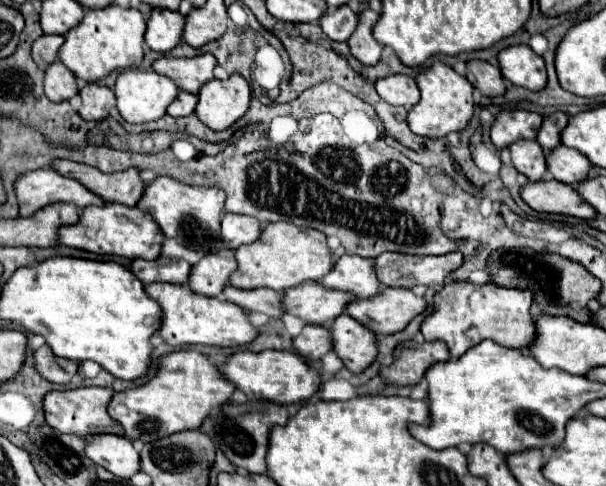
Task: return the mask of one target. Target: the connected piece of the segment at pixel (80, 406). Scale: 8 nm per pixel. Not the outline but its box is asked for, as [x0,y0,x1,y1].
[44,387,124,437]

